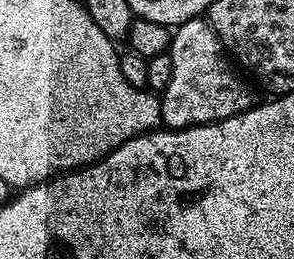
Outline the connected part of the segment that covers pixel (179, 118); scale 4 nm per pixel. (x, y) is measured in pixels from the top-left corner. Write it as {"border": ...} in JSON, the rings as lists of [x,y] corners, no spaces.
{"border":[[[205,18],[189,19],[179,27],[173,28],[168,53],[172,57],[172,81],[168,81],[168,89],[160,95],[162,121],[167,128],[199,127],[205,123],[224,121],[228,117],[236,117],[247,111],[249,107],[255,106],[256,98],[254,99],[253,93],[246,88],[245,81],[238,76],[239,68],[232,62],[226,48],[218,40],[218,34]]]}

